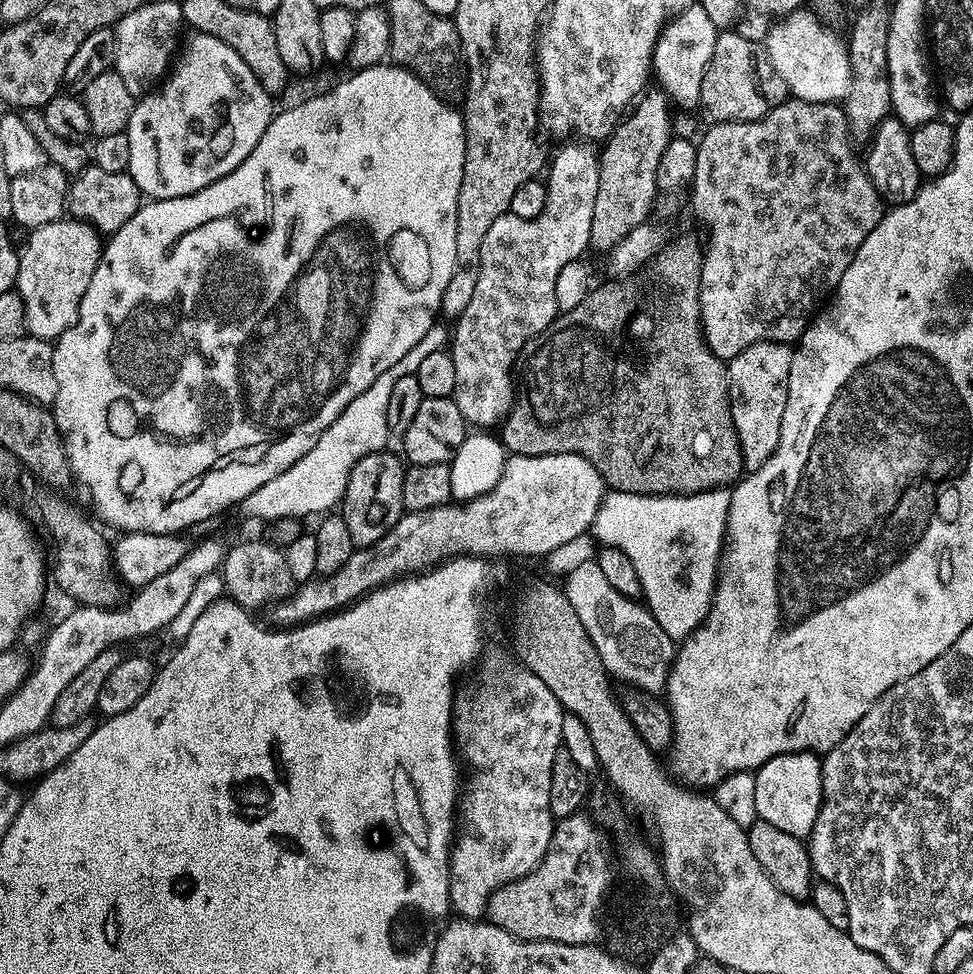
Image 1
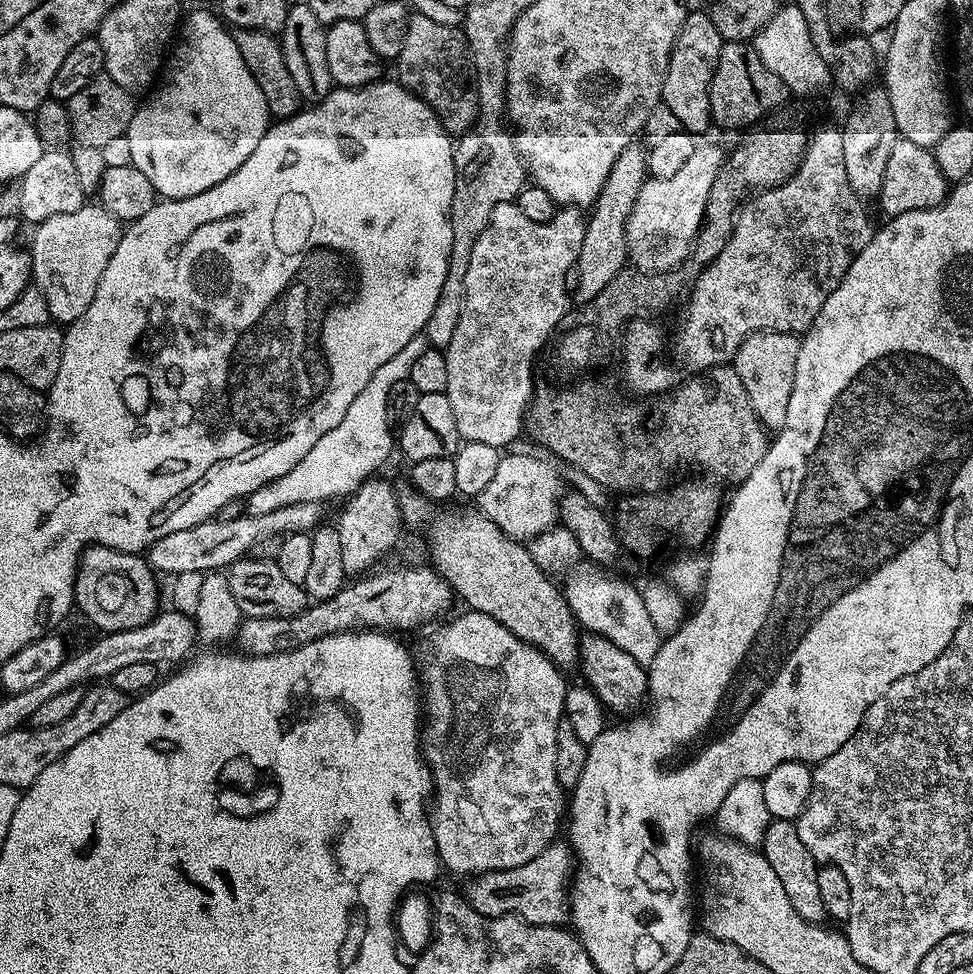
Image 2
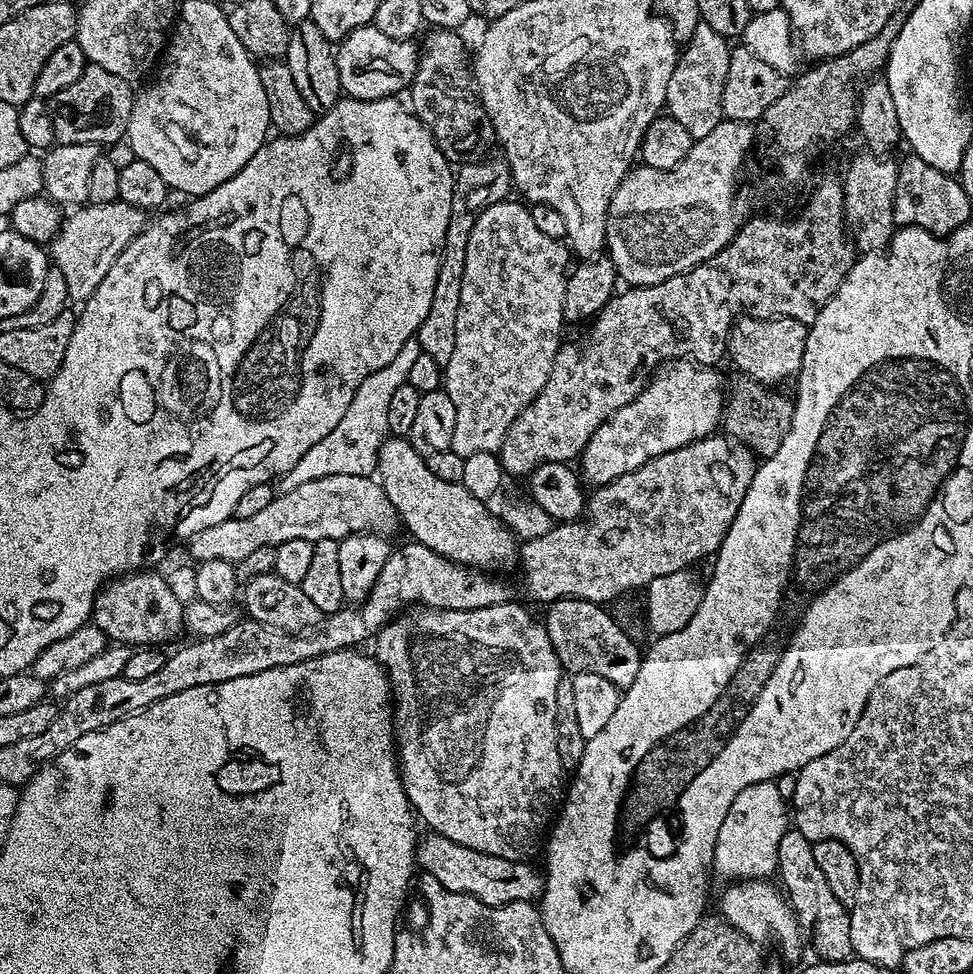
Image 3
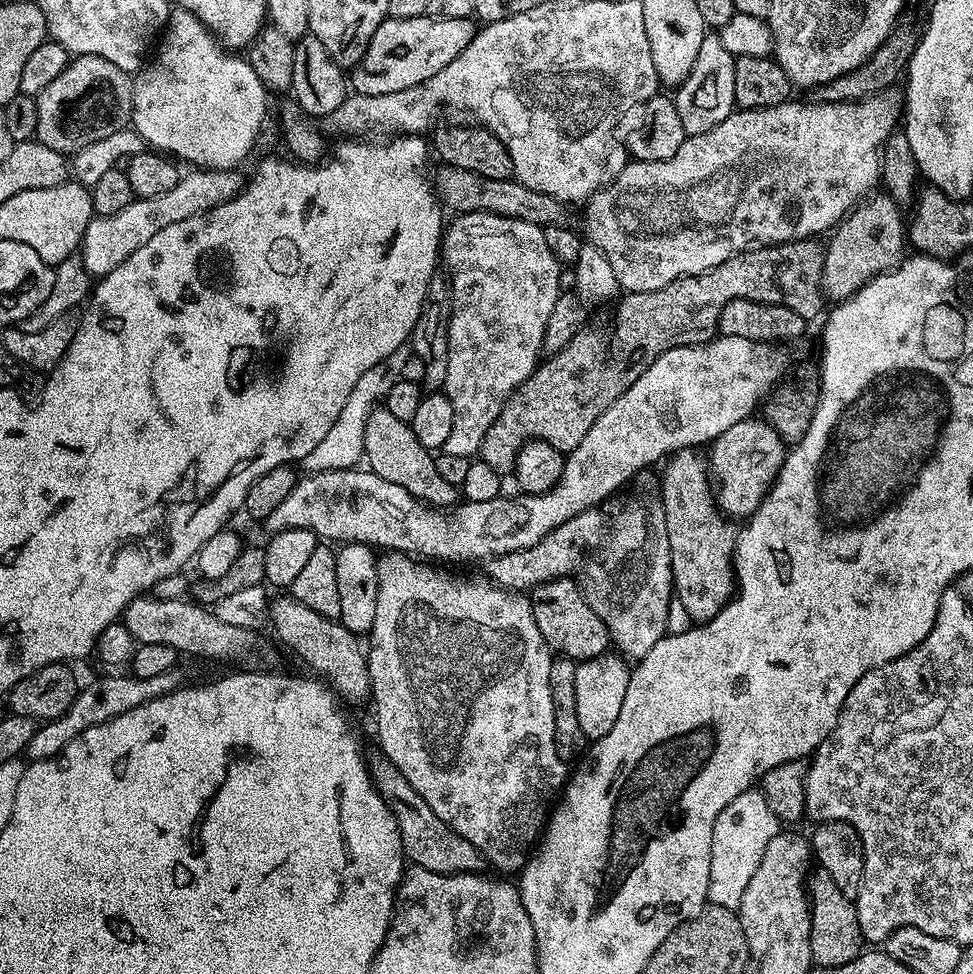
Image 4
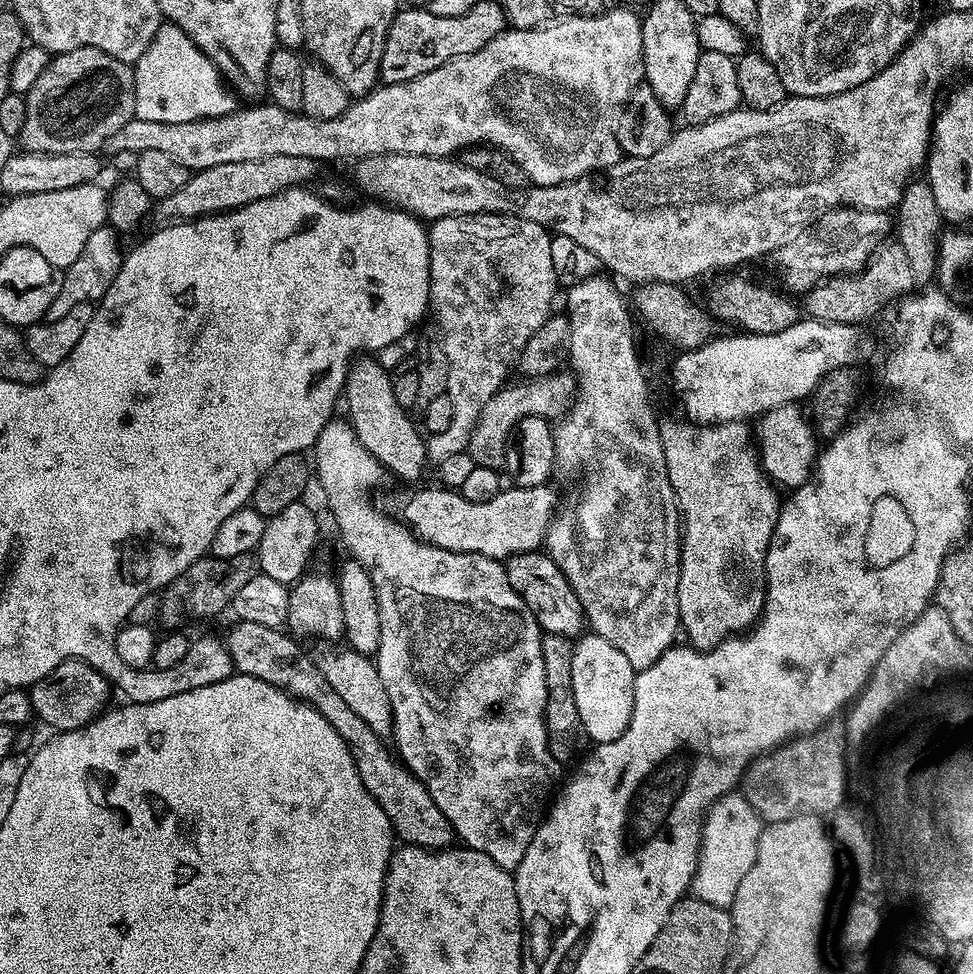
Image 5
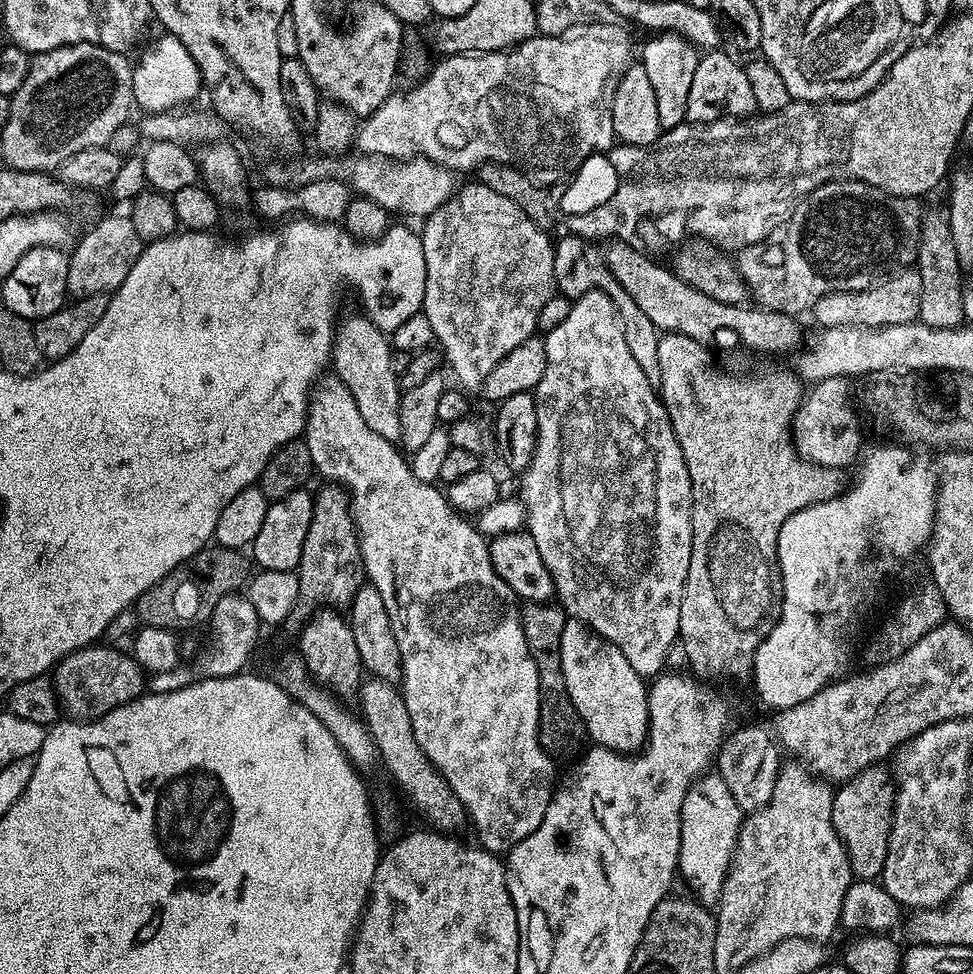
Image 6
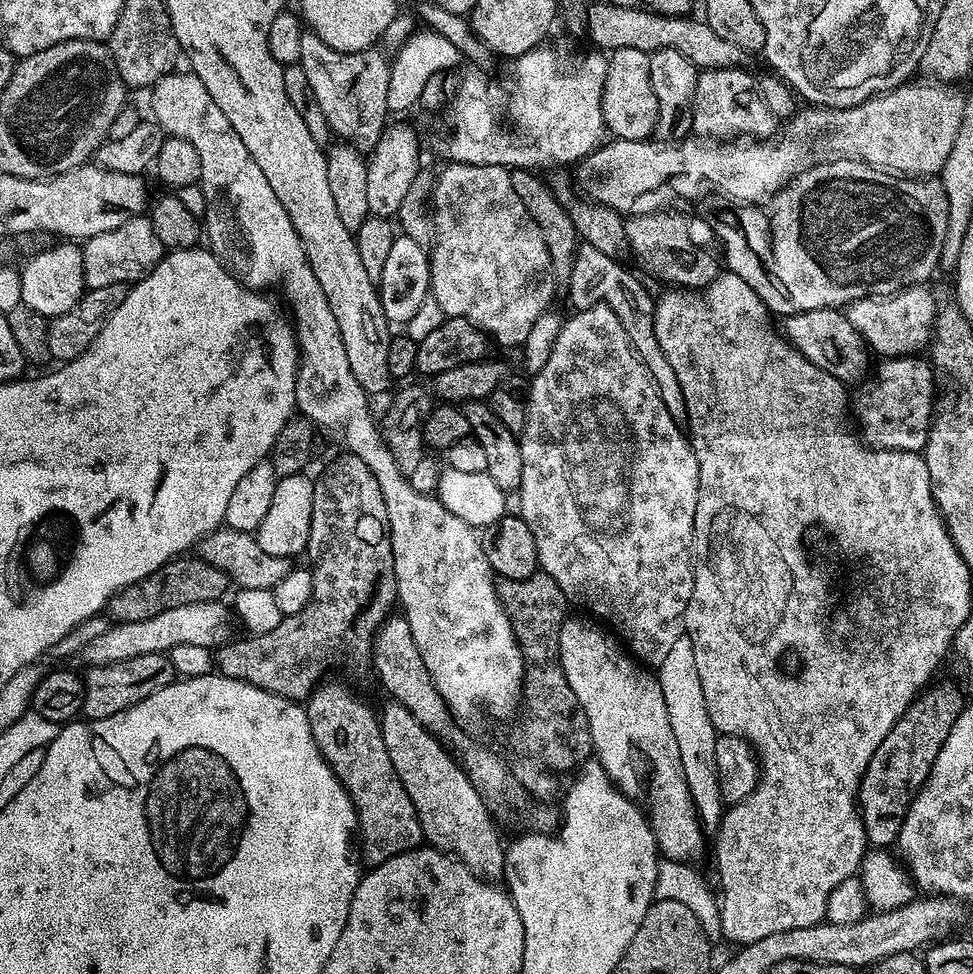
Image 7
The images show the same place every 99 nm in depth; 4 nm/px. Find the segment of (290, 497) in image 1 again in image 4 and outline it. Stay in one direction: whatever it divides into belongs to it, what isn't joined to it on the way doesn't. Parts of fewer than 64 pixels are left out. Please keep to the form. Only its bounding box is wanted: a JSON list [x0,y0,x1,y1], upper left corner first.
[302,343,413,473]

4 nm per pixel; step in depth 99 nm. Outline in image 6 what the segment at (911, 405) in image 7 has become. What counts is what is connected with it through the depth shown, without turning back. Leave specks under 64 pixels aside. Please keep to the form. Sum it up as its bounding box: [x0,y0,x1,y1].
[792,376,861,470]

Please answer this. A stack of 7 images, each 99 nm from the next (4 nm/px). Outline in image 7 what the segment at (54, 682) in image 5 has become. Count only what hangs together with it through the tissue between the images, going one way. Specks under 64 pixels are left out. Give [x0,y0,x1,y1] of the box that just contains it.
[82,652,177,720]

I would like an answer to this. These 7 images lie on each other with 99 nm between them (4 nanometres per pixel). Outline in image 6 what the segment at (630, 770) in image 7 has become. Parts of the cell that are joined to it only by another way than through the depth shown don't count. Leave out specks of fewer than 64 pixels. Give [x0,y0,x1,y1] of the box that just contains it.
[562,618,649,754]

